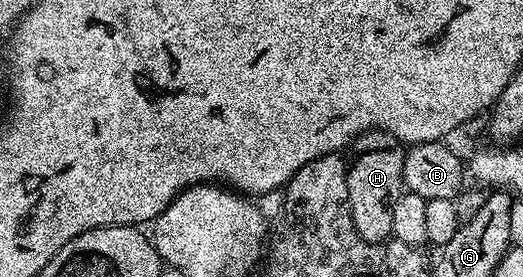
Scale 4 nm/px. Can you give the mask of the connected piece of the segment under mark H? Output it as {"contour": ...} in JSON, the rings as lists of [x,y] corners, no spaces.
{"contour":[[[365,132],[354,141],[355,147],[364,148],[348,164],[348,205],[360,237],[371,244],[383,244],[392,236],[394,202],[404,195],[405,145],[389,132]]]}

